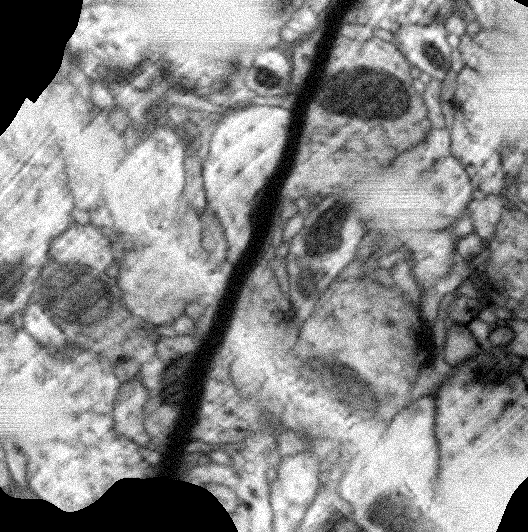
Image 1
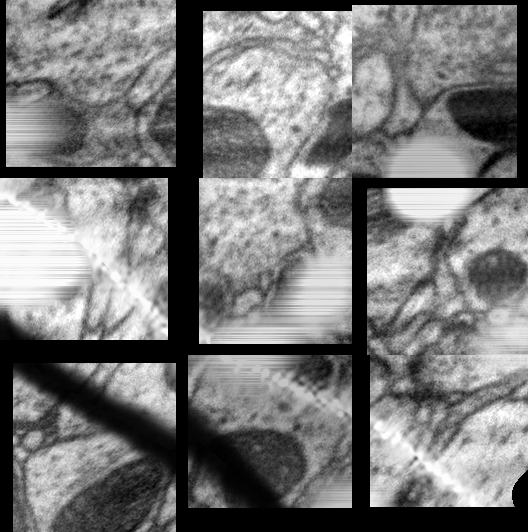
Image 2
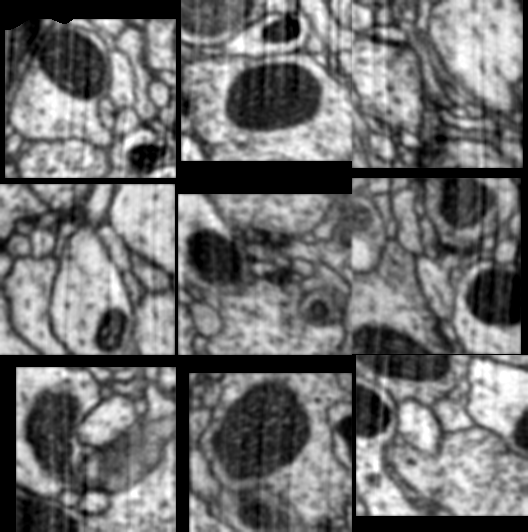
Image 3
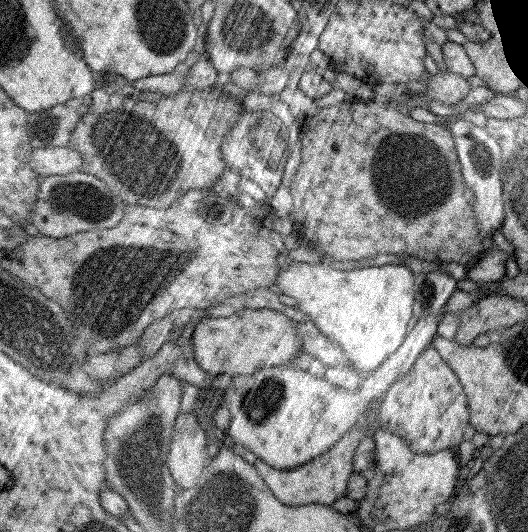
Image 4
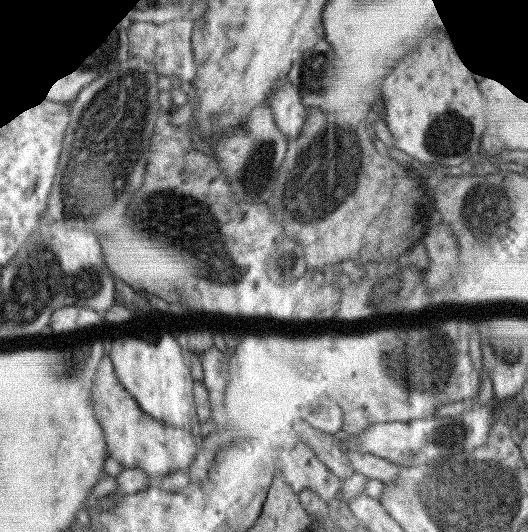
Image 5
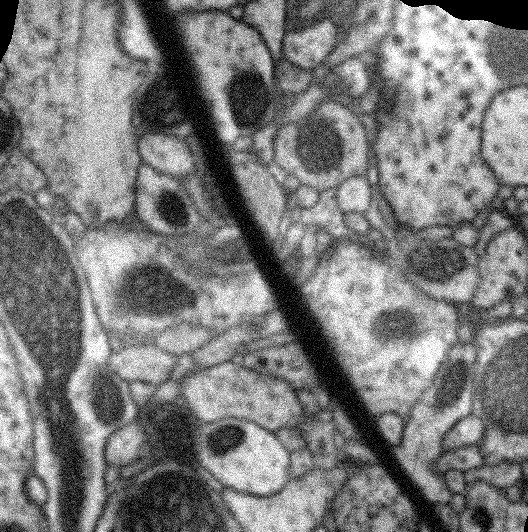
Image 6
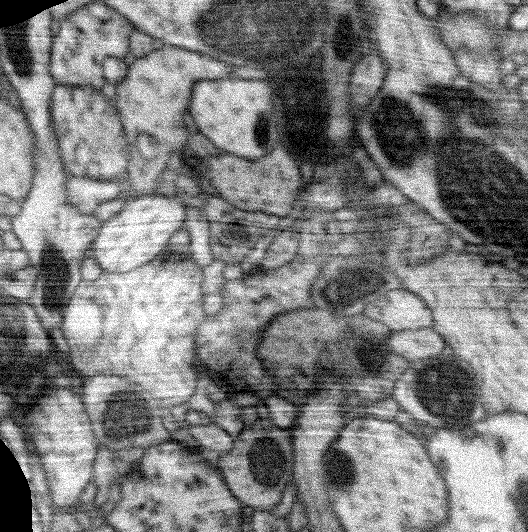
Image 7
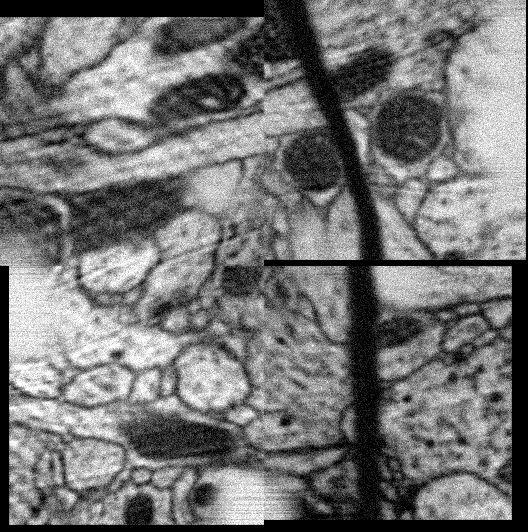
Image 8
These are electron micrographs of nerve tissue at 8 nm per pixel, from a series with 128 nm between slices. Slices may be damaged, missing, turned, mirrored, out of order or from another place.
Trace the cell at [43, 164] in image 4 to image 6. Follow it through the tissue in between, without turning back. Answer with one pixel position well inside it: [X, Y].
[168, 153]

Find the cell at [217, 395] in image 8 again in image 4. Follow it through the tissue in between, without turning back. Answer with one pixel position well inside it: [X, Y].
[370, 310]

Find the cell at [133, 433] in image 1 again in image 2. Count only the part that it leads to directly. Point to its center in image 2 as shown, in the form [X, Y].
[156, 75]

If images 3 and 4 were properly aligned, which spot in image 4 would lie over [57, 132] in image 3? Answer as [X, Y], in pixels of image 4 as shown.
[468, 400]

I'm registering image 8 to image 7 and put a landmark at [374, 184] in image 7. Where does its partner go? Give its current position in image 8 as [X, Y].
[227, 126]

